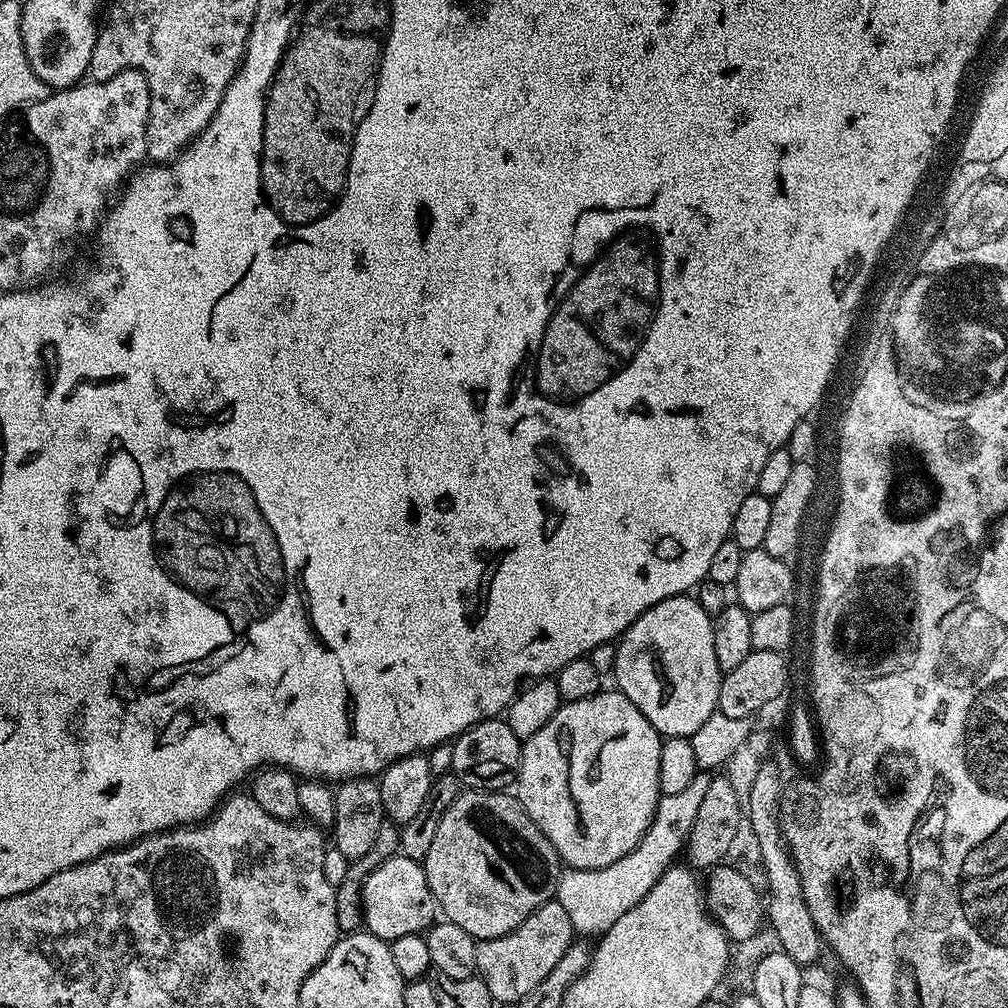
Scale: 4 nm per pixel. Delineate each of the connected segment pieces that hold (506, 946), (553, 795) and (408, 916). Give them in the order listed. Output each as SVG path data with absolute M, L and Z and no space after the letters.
M555 898L548 900L540 908L522 922L510 934L502 938L481 940L476 946L476 970L481 980L484 981L486 990L490 990L493 1001L497 1005L511 1006L526 994L530 994L558 966L562 954L574 942L574 933L570 926L570 918L566 910Z
M611 691L561 703L554 718L527 737L520 750L514 795L568 868L594 870L626 858L646 834L662 795L658 778L662 737L630 698Z
M399 854L390 857L362 882L364 889L364 928L379 940L391 942L406 934L420 934L432 927L438 905L426 882L421 861Z

